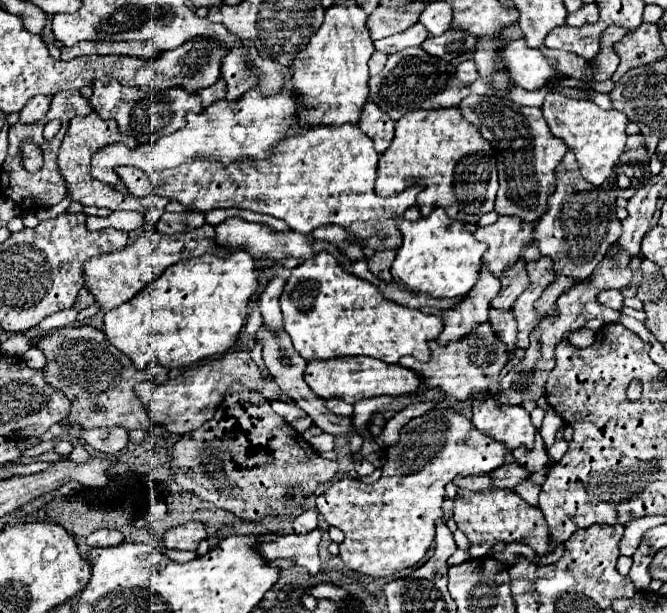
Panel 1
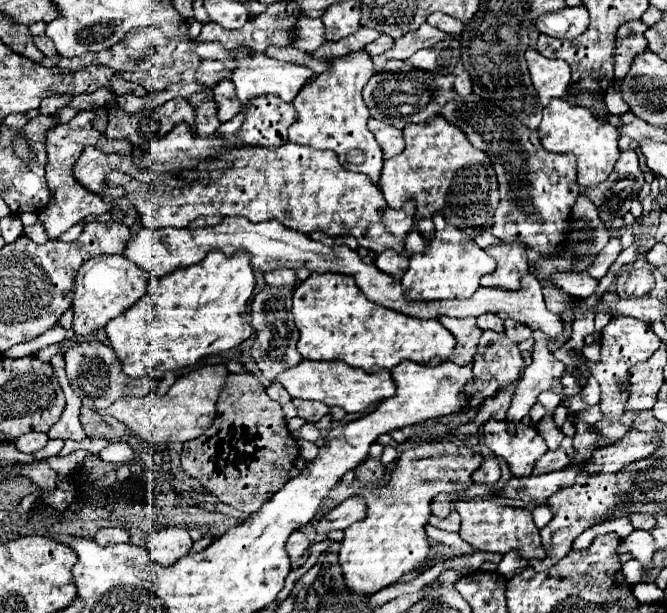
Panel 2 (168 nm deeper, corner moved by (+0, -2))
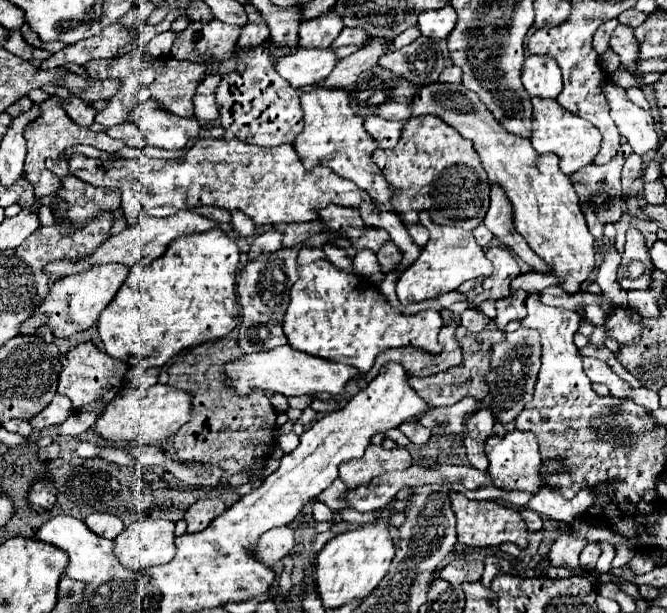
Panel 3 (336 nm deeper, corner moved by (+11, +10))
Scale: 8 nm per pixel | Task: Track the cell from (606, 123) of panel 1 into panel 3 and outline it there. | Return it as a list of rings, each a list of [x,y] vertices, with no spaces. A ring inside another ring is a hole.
[[[533,98],[533,116],[531,116],[531,144],[539,154],[553,152],[561,160],[563,174],[573,174],[579,168],[591,164],[599,152],[601,132],[589,124],[587,120],[573,116],[573,112],[565,110],[551,98]]]

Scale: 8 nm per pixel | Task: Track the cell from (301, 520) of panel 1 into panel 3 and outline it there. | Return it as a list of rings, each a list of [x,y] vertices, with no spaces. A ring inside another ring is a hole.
[[[281,526],[265,532],[259,538],[257,544],[257,556],[269,564],[275,566],[281,558],[285,558],[295,546],[295,530],[291,526]]]

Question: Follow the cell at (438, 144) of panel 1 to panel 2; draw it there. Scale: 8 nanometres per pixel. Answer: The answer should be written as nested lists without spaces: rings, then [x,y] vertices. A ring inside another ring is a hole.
[[[440,116],[424,124],[408,124],[404,128],[406,148],[402,154],[384,160],[380,190],[390,208],[400,210],[406,200],[416,200],[416,220],[430,218],[436,212],[460,230],[490,228],[498,206],[498,182],[488,156],[468,142],[464,132],[446,124]]]

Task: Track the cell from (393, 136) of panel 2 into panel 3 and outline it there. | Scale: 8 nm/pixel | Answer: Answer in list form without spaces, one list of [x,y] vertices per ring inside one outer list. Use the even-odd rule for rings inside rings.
[[[381,116],[365,118],[365,130],[377,140],[379,148],[395,148],[395,144],[401,138],[401,128],[403,128],[403,122],[381,120]]]

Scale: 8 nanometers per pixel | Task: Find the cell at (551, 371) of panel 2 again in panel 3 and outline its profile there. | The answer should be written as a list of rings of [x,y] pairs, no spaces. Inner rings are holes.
[[[483,408],[469,416],[469,420],[465,422],[465,428],[467,428],[467,434],[463,438],[463,444],[467,448],[469,464],[485,472],[487,460],[485,460],[483,444],[489,436],[503,434],[503,424],[493,416],[493,412],[489,408]]]

